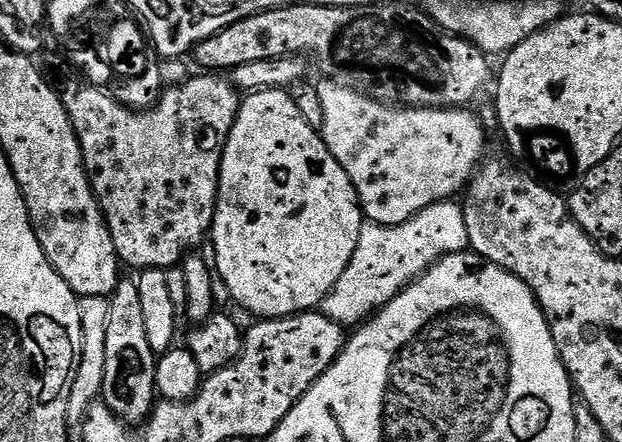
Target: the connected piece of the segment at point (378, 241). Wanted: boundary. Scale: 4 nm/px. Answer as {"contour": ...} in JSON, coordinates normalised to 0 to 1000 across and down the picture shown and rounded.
{"contour":[[[733,452],[678,471],[678,480],[638,511],[609,511],[606,502],[587,500],[576,534],[576,561],[569,561],[556,615],[550,615],[543,643],[537,643],[518,686],[518,706],[545,738],[577,740],[682,622],[699,593],[725,575],[744,575],[752,563],[746,468]]]}

